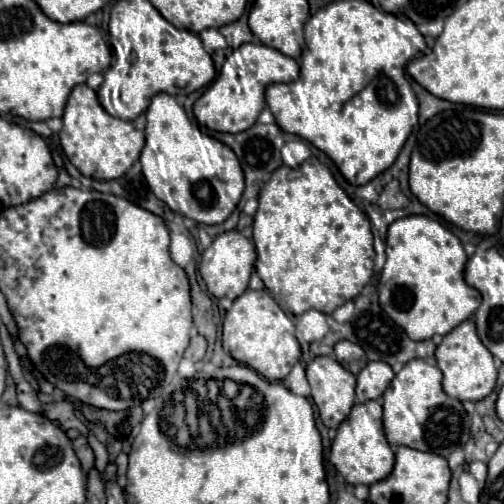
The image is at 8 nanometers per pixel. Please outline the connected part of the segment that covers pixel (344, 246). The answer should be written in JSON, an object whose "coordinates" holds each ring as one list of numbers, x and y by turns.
{"coordinates":[[310,158,306,162,302,162,298,166,300,174,296,174,292,168,288,166,280,166,278,170,274,170,272,178,264,184,262,192,260,192,260,206,258,206,258,212,254,216,254,245,256,247,257,259,255,262,255,269,258,276,264,282,264,285,272,298,276,303,284,310,284,313,290,317,295,325,296,317,304,314,306,310,320,310,324,314,332,314,338,306,342,306,344,302,348,300,354,300,362,288,368,284,368,280,372,278,372,272,374,272,374,238,372,238,372,224,368,220,368,216,350,200,348,194,338,185,334,176,330,174,330,170,320,164,318,158]]}

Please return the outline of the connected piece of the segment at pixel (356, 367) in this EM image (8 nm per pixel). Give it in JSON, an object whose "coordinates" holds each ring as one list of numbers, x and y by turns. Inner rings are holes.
{"coordinates":[[342,340,334,346,334,354,336,354,336,360,346,368,350,370,352,374,358,374,366,364,368,364,368,358,364,354,364,350,354,344,354,342,348,342,348,340]]}

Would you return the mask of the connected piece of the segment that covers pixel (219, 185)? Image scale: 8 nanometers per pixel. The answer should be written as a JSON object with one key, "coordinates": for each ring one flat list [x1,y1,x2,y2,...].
{"coordinates":[[156,94,152,98,152,104,146,110,146,146,140,154,142,174,150,186,150,190,170,206,170,210,192,218,200,224,220,224,224,222,232,210,236,208,238,200,244,192,244,174,240,170,240,162,236,154,222,142,210,138,208,134,202,134,196,124,190,122,184,108,174,100,170,94]]}

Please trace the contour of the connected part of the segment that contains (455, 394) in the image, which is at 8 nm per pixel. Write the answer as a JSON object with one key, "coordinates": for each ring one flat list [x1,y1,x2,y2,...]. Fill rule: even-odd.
{"coordinates":[[472,320,462,322,460,326,456,326,456,330,452,330,450,334,444,336,442,344,436,348,436,360,438,360,438,368,444,374,444,380,442,380,444,392,450,398,456,398,462,402,464,400,478,402,496,388,498,372,494,366,494,356,480,342,480,338,476,334,476,324]]}

